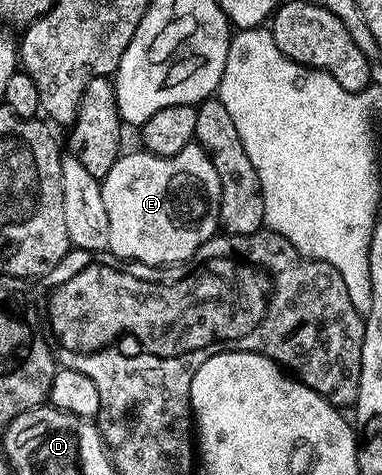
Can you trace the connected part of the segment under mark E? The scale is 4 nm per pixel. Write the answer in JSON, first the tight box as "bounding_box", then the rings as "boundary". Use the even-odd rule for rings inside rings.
{"bounding_box":[100,145,222,267],"boundary":[[[191,145],[180,149],[172,157],[154,155],[151,151],[137,149],[138,151],[127,150],[119,154],[116,165],[108,169],[108,173],[100,180],[102,185],[102,196],[104,197],[104,210],[108,213],[108,251],[118,259],[125,259],[131,263],[143,263],[153,267],[172,267],[175,263],[184,263],[193,257],[209,239],[213,239],[220,227],[220,201],[222,200],[222,190],[220,189],[220,177],[216,177],[216,169],[206,152],[197,145]]]}

